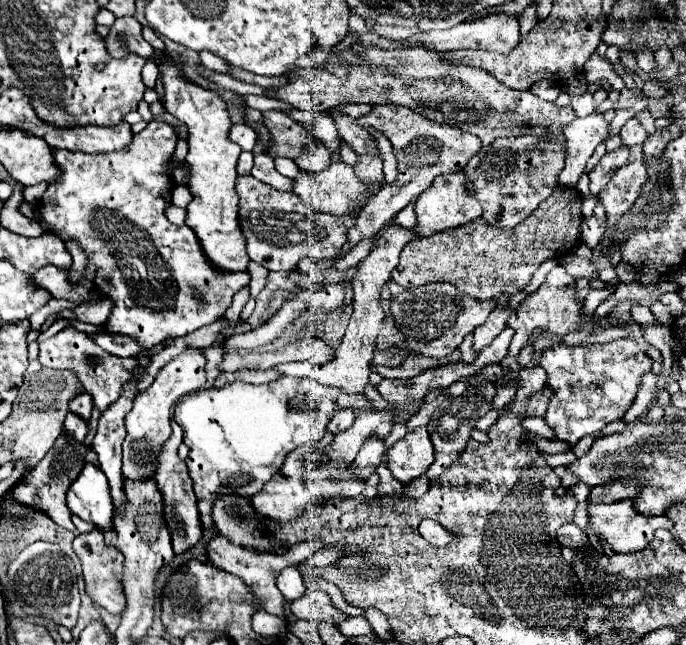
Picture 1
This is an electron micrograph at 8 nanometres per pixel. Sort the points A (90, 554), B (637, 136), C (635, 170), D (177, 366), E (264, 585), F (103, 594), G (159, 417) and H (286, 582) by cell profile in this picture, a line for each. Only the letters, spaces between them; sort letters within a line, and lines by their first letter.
A F
B
C
D G
E
H

